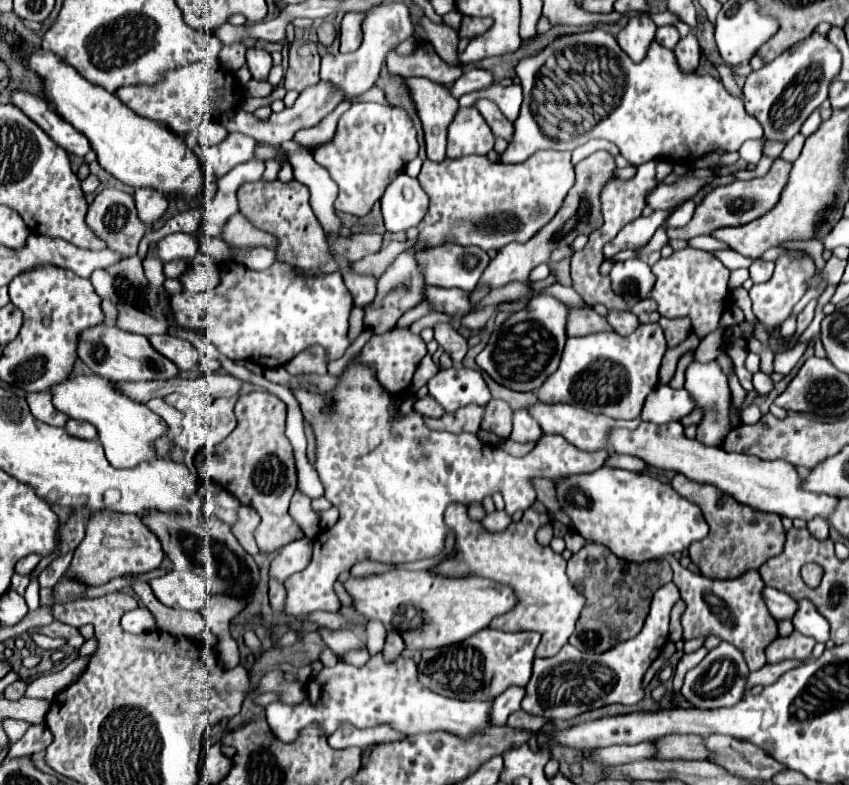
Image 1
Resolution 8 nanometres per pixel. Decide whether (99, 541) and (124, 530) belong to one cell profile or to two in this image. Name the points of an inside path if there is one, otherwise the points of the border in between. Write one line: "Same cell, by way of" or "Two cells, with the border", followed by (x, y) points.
Same cell, by way of (107, 520)

